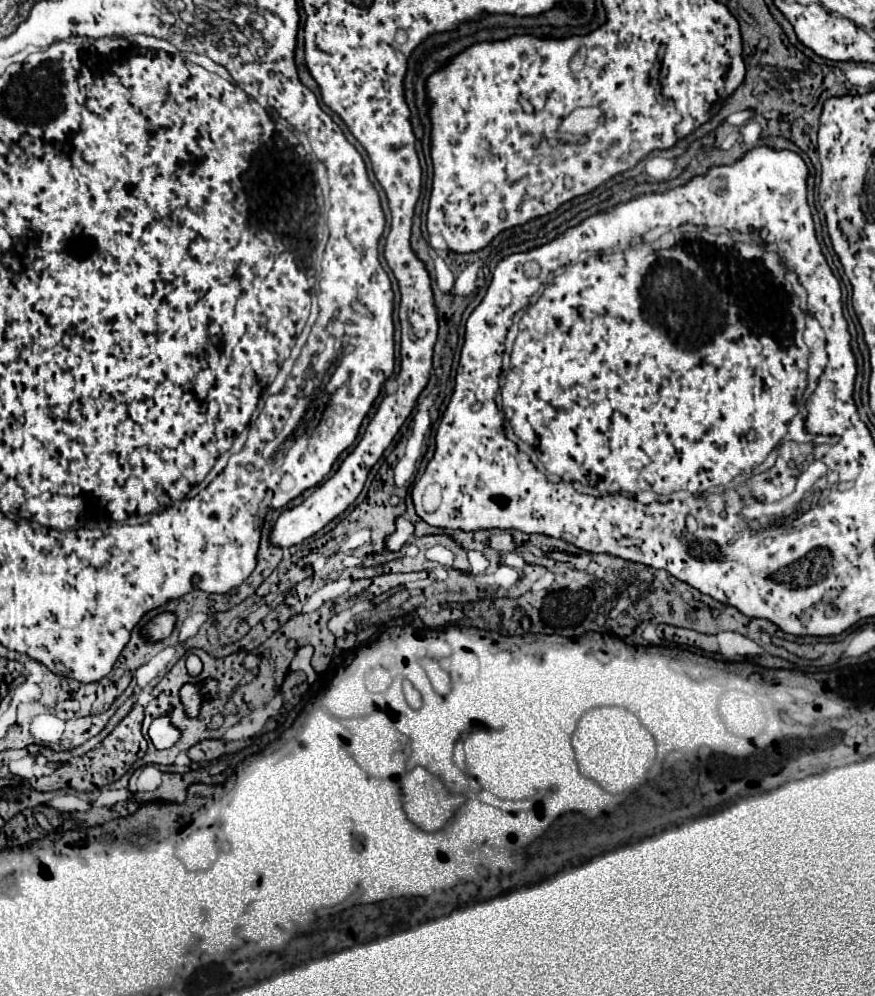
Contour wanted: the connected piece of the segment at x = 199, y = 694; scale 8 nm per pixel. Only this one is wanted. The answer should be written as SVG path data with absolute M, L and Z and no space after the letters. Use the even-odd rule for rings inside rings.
M203 680L201 684L187 682L181 686L179 698L181 698L183 710L189 718L199 716L199 704L203 704L203 696L207 696L207 692L211 692L211 680Z

